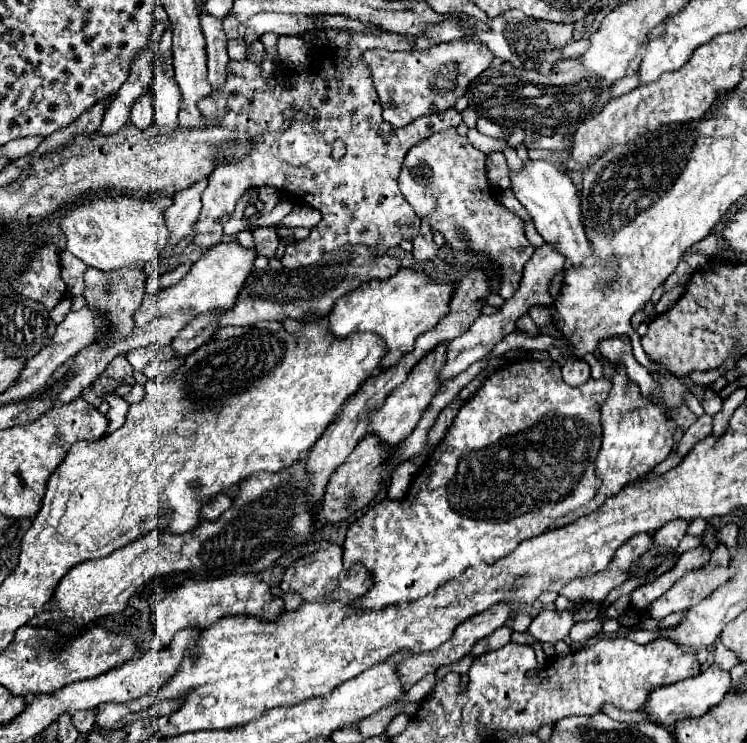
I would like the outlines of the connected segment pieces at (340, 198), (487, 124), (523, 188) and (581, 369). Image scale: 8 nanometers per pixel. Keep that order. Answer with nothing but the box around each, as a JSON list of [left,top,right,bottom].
[[191,20,463,268],[476,117,510,139],[509,160,591,264],[561,360,589,386]]

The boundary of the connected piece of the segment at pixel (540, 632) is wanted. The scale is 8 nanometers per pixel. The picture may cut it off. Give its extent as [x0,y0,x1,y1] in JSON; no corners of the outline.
[529,610,573,644]

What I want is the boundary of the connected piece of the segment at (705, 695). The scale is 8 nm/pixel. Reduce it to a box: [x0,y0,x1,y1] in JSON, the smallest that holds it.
[641,664,731,726]

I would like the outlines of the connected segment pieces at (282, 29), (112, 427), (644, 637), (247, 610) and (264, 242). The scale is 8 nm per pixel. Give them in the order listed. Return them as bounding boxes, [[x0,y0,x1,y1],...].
[[239,13,309,36],[101,394,129,432],[625,630,658,644],[151,574,285,646],[249,224,279,258]]

